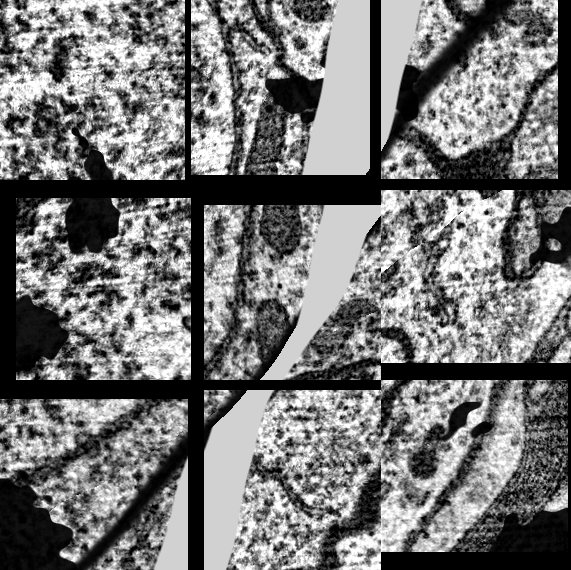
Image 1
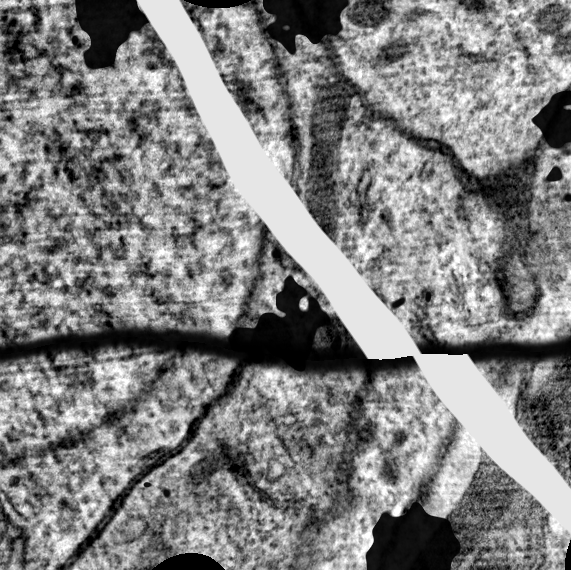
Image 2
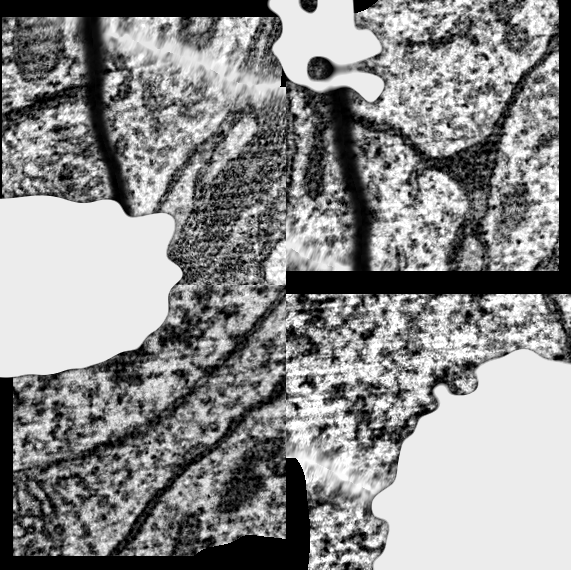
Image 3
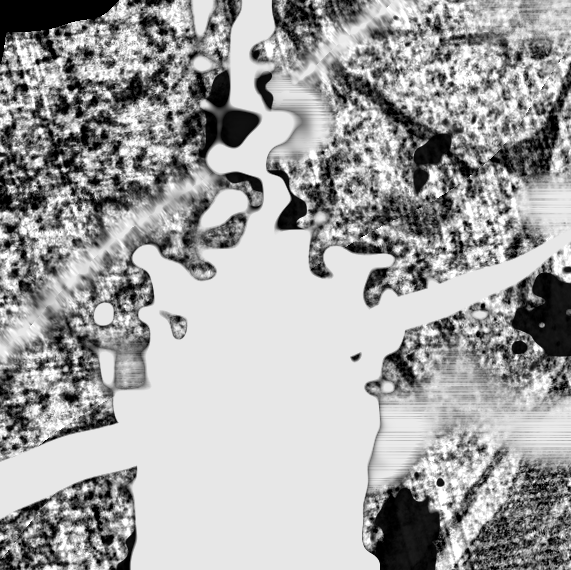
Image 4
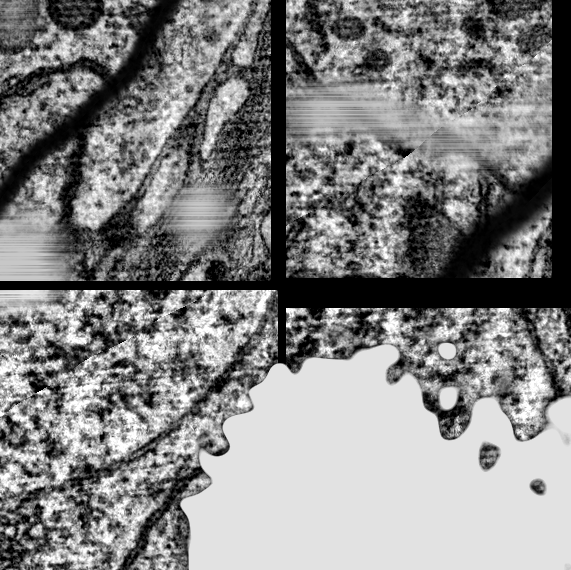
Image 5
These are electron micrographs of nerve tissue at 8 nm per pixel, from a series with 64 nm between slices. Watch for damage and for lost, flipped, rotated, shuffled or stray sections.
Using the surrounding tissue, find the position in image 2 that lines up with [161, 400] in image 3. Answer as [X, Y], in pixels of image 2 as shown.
[118, 402]

